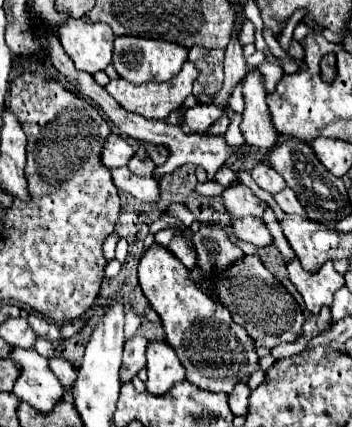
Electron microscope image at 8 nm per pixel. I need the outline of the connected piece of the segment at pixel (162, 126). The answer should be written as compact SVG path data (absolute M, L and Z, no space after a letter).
M41 26L41 30L39 30L39 44L43 46L45 52L49 52L53 66L55 66L81 94L85 94L85 96L89 96L91 100L95 100L95 102L99 104L99 108L101 108L101 110L107 114L107 118L119 128L119 132L121 132L123 136L129 136L129 138L135 138L135 140L143 140L143 142L149 142L149 144L155 144L155 146L165 146L165 148L169 150L169 160L167 160L167 164L155 168L153 174L151 174L153 178L161 178L161 176L165 176L165 174L171 174L171 172L175 172L177 168L181 168L183 164L195 164L195 166L203 166L203 168L207 170L207 179L213 181L217 170L219 170L219 168L229 160L229 156L233 156L233 154L243 154L245 158L253 158L253 160L257 160L257 162L261 162L261 164L271 166L271 162L265 158L265 154L261 154L261 150L257 150L257 148L251 148L251 146L229 146L223 136L185 134L179 126L173 126L173 124L169 124L169 122L165 122L165 120L157 120L157 122L155 122L155 120L147 120L147 118L141 118L141 116L137 116L137 114L127 112L125 108L121 108L121 106L115 102L113 96L107 94L107 90L105 90L103 86L99 86L99 84L93 80L91 74L79 72L79 70L75 68L75 64L71 62L71 58L65 54L59 38L57 38L55 34L45 34L45 28L43 28L43 26Z

